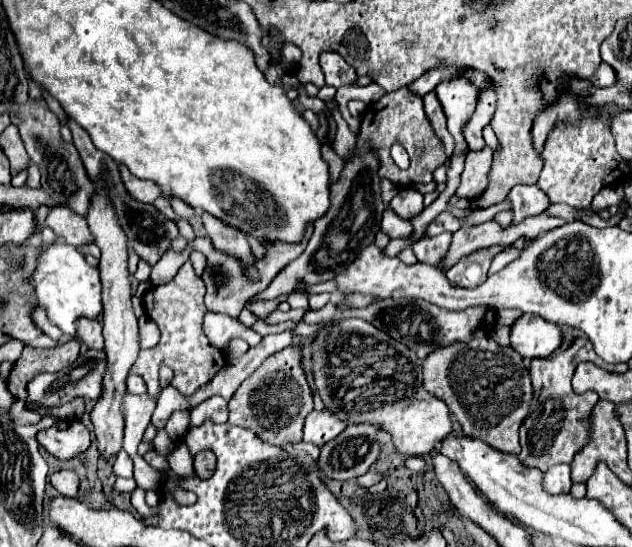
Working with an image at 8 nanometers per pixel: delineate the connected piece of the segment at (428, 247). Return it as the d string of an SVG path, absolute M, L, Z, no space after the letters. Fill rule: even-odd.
M444 232L440 236L436 236L436 238L426 236L426 238L418 240L418 242L414 242L412 250L414 250L418 262L426 262L426 264L432 264L436 268L444 268L442 260L444 260L444 256L448 252L450 242L452 242L452 234Z

